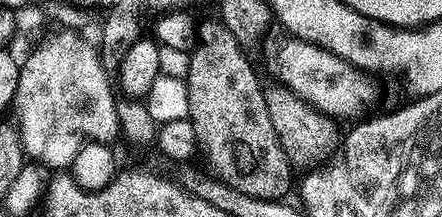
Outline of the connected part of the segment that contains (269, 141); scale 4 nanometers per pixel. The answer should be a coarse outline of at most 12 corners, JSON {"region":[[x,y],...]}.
{"region":[[200,26],[187,120],[212,176],[289,197],[294,170],[248,52]]}

